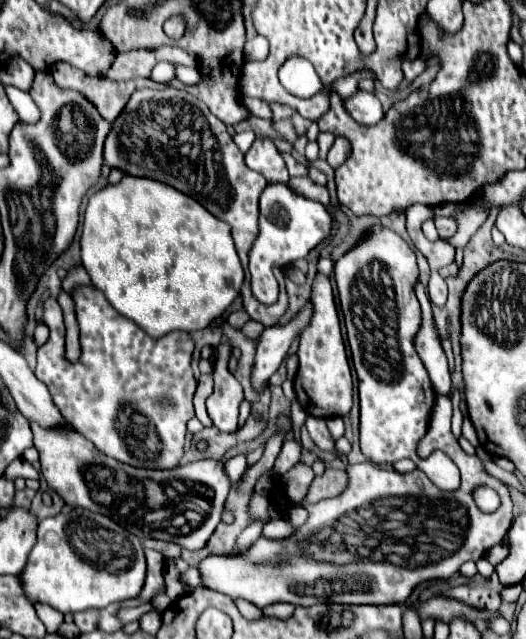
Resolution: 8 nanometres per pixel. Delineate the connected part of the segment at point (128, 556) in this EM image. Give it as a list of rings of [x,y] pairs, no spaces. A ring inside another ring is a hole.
[[[73,509],[39,523],[37,543],[21,573],[21,581],[31,603],[41,601],[61,613],[77,613],[135,599],[143,589],[145,575],[145,553],[135,535],[107,515]]]

